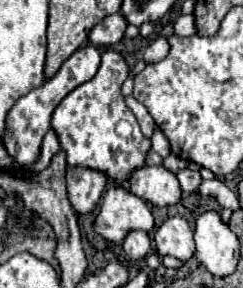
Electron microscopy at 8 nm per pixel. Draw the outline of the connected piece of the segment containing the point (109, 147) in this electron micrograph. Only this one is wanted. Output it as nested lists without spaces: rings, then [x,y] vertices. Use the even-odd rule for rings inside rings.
[[[114,50],[104,52],[98,74],[74,88],[52,114],[52,130],[58,134],[62,150],[66,150],[66,162],[70,166],[86,166],[106,172],[118,184],[128,178],[130,170],[144,166],[146,152],[150,150],[150,140],[142,136],[136,116],[124,104],[120,94],[120,86],[128,74],[130,68],[122,54]]]

